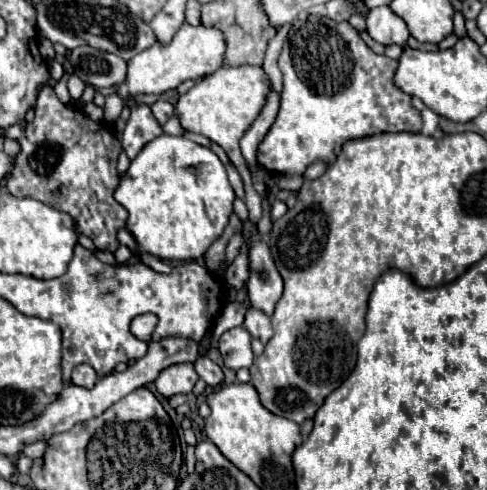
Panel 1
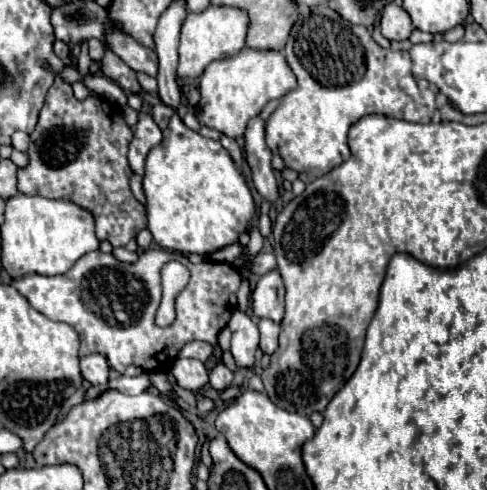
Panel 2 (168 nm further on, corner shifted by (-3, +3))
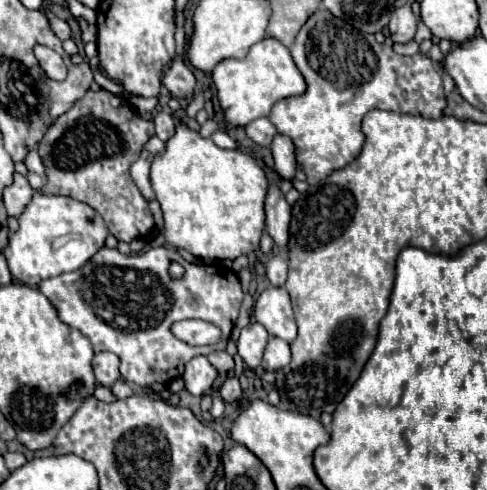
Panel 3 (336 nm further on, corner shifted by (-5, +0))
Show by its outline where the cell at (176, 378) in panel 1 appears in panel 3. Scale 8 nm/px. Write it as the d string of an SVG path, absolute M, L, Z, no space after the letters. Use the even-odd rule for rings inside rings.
M198 355L186 363L186 371L182 377L186 381L186 389L192 395L204 395L212 387L214 379L218 377L218 371L212 367L208 357Z

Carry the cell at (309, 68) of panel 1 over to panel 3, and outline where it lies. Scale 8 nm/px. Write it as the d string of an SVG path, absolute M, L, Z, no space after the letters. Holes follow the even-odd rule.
M318 9L300 29L296 35L294 45L290 47L290 53L294 57L294 63L302 71L308 89L300 97L286 97L280 99L268 119L276 125L278 133L292 137L296 145L296 161L304 169L308 183L316 185L322 179L326 179L332 171L338 171L352 163L364 145L364 133L362 133L362 117L372 109L384 109L394 113L410 113L410 115L422 115L428 119L442 117L442 111L446 107L446 97L442 89L442 77L436 71L436 65L424 55L416 53L412 57L404 57L394 53L392 47L382 45L374 39L374 35L356 31L352 25L344 23L342 19L336 19L330 11Z

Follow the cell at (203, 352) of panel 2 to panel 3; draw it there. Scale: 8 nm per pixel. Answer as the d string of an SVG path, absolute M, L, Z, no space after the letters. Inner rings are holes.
M214 351L208 355L208 361L220 371L220 373L230 373L234 369L234 359L226 351Z

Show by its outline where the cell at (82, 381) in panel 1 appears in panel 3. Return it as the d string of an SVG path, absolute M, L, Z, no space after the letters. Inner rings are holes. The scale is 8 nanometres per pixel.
M96 353L92 367L96 373L96 381L104 387L112 387L118 379L120 379L120 371L118 371L120 359L118 355L112 353Z

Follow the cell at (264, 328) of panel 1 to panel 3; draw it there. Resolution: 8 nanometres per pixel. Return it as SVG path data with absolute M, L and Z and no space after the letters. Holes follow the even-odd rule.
M272 337L268 341L262 367L266 371L278 371L280 367L286 367L288 363L290 363L290 347L288 347L288 343L278 339L278 337Z

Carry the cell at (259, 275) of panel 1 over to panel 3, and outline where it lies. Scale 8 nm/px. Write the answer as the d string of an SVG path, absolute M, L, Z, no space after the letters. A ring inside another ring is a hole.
M284 287L266 289L256 299L254 317L266 327L272 337L280 337L286 343L292 343L296 339L296 321L292 315L288 291Z

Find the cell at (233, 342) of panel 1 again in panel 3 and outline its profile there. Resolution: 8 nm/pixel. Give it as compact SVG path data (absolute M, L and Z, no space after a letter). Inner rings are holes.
M250 323L240 333L238 355L250 369L256 369L262 363L266 345L268 345L268 331L260 323Z

